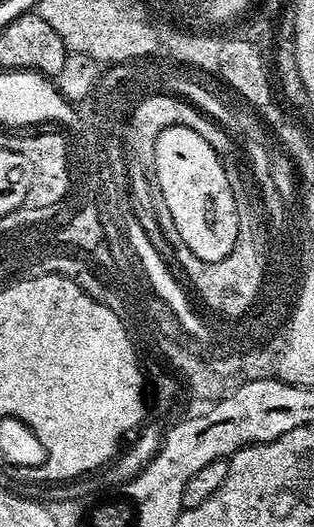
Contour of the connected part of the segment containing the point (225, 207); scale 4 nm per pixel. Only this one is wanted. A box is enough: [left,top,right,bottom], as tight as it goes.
[153,127,238,261]

